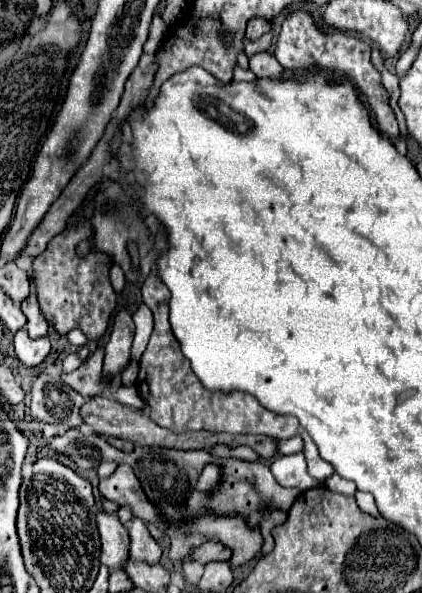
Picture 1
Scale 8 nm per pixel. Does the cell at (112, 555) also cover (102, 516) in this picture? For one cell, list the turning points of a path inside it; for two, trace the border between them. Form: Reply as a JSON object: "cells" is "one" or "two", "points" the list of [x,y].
{"cells":"one","points":[[114,534]]}

